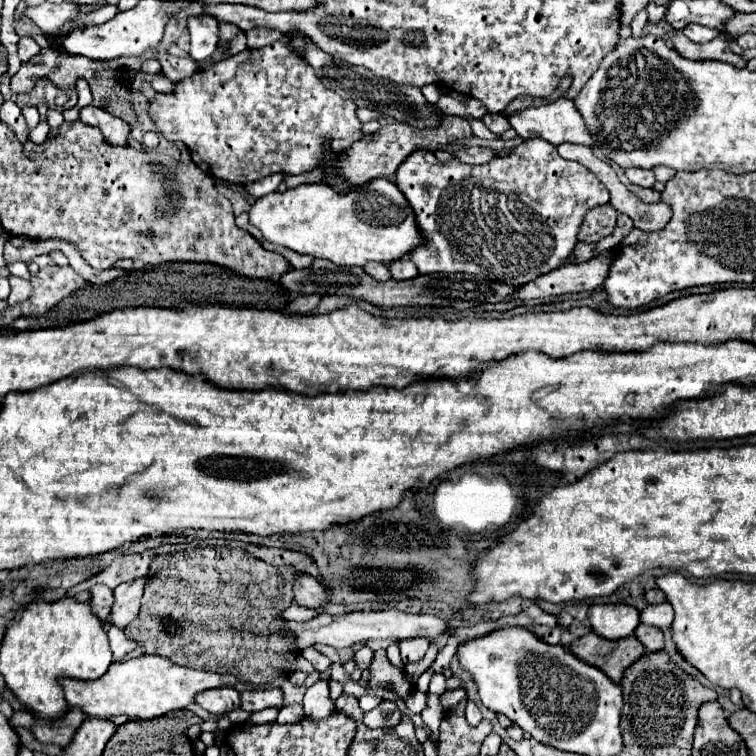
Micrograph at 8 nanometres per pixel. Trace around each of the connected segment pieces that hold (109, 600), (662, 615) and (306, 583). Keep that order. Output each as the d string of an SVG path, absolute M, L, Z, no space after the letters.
M97 584L93 586L91 590L91 598L89 598L89 604L91 604L91 610L93 614L99 618L99 620L105 620L107 614L109 614L109 608L113 604L113 590L111 588L105 588L105 584Z
M669 602L657 604L657 606L647 606L641 610L641 622L647 626L657 626L657 628L669 628L673 622L673 608Z
M301 574L295 580L293 596L295 596L295 602L305 608L323 608L325 604L329 604L327 590L309 574Z

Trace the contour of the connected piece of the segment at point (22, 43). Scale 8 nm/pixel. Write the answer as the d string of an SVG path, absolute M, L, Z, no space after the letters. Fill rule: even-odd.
M21 36L21 40L19 40L19 58L21 58L21 62L33 58L39 50L41 48L37 46L37 42L31 36Z

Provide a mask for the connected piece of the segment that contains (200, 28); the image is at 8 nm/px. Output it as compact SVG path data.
M209 14L189 16L187 18L187 30L191 34L191 58L195 62L207 60L219 42L219 20Z

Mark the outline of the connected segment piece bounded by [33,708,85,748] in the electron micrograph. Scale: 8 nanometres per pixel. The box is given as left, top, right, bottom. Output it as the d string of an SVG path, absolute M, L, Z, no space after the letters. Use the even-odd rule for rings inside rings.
M69 708L69 712L61 720L55 720L51 724L35 720L33 734L43 744L57 744L57 746L65 748L73 740L75 732L83 724L83 720L85 720L85 712L81 708Z

